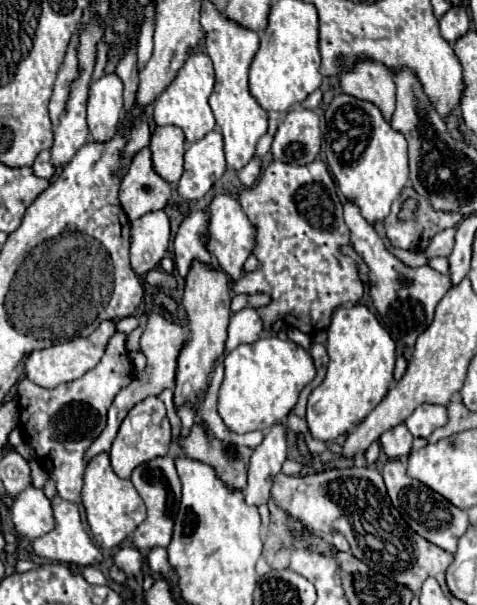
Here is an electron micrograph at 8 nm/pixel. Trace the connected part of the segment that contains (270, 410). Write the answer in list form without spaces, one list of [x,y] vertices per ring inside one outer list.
[[[260,337],[252,345],[238,345],[224,359],[226,375],[218,395],[218,413],[234,433],[266,429],[288,417],[298,393],[314,379],[316,369],[310,353],[292,341]]]

